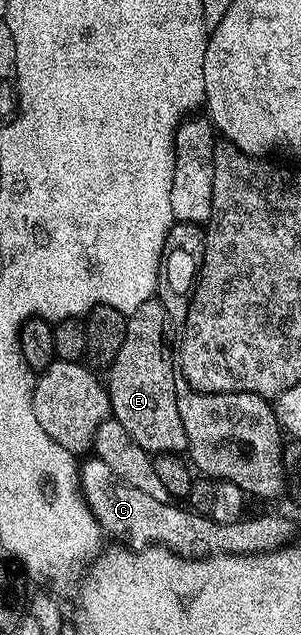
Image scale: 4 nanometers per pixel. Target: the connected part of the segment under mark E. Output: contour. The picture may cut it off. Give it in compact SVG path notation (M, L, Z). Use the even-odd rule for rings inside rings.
M153 299L142 303L142 307L127 314L127 318L126 339L122 339L122 347L107 370L109 373L108 381L106 377L106 388L111 416L118 423L122 423L122 427L126 427L128 438L138 443L138 447L145 449L148 454L183 454L188 448L188 440L182 427L182 415L178 415L176 402L178 369L174 364L174 326L170 323L170 315L166 315L166 307L162 307L160 301Z

